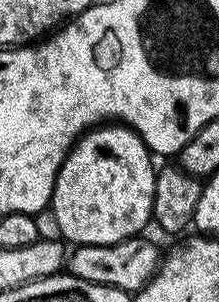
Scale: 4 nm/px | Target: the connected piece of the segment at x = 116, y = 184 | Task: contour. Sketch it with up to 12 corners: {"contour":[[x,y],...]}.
{"contour":[[128,126],[86,131],[54,181],[57,233],[141,235],[153,161]]}

